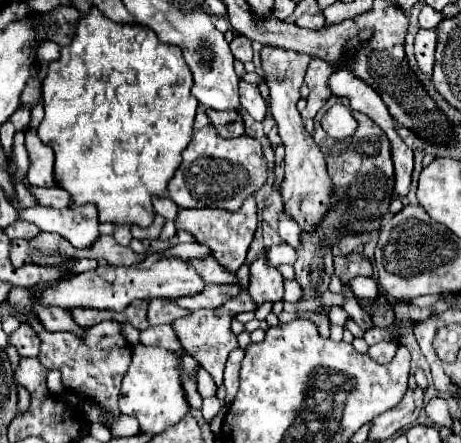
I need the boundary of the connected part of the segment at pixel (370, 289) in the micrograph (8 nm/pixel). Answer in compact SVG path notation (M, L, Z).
M355 277L349 287L353 289L355 297L359 301L371 301L371 299L377 299L379 297L379 289L377 289L377 283L371 279L371 277Z

